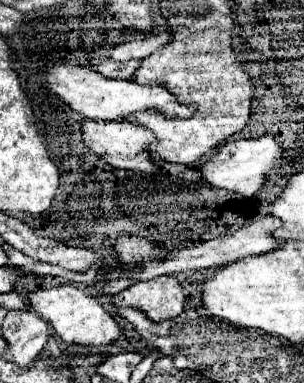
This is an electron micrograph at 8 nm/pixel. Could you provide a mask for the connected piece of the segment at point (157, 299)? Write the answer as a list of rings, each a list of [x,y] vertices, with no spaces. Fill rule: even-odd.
[[[156,276],[146,282],[136,282],[114,296],[116,306],[134,306],[148,314],[150,320],[176,318],[184,312],[184,286],[174,276]]]

